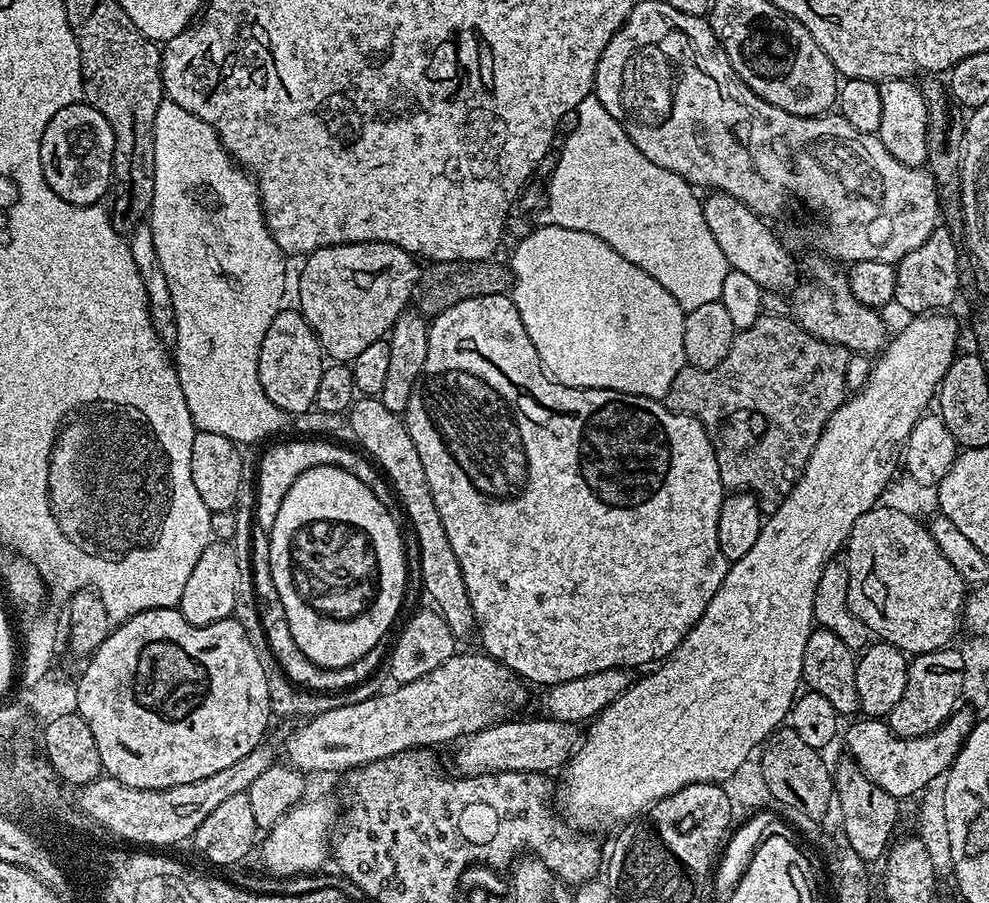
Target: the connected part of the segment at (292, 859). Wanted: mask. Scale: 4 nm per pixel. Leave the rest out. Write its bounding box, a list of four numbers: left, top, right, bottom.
[258,796,338,878]

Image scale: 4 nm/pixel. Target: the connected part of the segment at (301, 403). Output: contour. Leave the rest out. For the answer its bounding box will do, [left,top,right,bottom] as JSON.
[258,310,326,414]

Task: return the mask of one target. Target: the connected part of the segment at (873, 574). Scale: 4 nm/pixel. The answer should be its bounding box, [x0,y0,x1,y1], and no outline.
[846,506,966,654]

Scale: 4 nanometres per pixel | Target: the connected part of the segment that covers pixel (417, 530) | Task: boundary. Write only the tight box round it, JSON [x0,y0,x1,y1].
[346,398,476,638]

